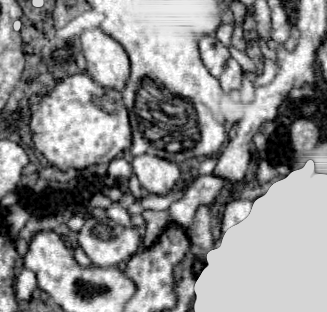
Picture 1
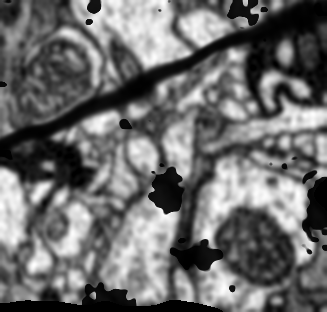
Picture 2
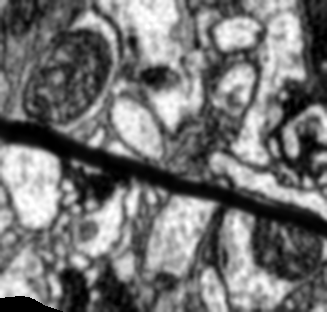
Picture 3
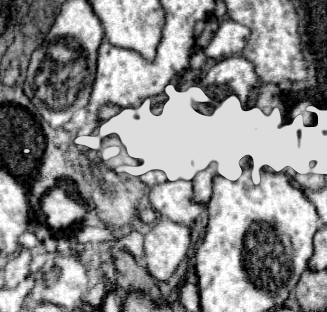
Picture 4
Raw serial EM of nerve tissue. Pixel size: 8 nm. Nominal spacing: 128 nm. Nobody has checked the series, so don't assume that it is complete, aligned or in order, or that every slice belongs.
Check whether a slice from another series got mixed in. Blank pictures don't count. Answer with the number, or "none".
none

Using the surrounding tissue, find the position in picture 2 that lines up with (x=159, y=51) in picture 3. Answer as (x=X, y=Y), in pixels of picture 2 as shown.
(x=145, y=55)

